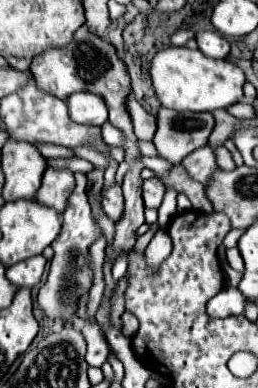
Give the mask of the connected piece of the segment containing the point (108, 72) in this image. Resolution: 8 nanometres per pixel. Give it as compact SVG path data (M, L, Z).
M81 26L81 30L77 30L75 44L65 46L65 50L49 50L49 54L33 58L31 72L37 78L37 82L41 82L43 90L49 90L49 94L61 100L65 100L75 92L91 92L101 96L109 108L109 122L121 128L127 136L127 144L125 144L127 158L139 154L135 148L133 126L129 122L129 116L125 114L125 94L129 94L131 90L129 78L125 72L125 64L117 58L115 48L109 42L101 42L101 38L93 38L93 34L89 34L89 30Z

